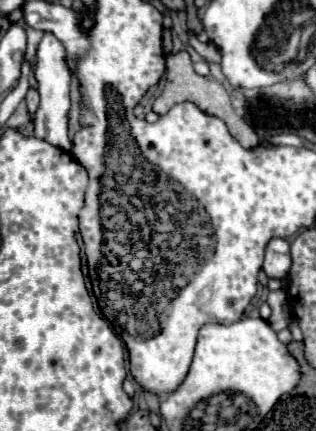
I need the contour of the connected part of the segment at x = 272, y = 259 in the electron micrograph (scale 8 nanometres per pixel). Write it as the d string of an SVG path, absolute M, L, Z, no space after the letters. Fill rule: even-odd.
M272 239L266 245L266 257L264 257L264 273L274 279L284 279L290 269L290 245L284 239Z

